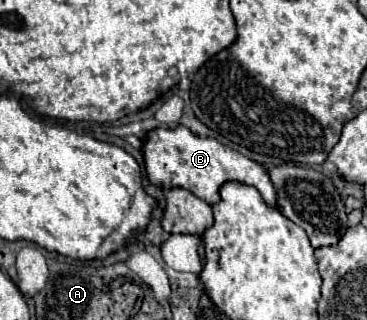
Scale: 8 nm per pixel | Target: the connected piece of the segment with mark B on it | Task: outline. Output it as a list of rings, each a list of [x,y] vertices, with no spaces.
[[[178,125],[176,129],[150,131],[144,143],[144,161],[146,161],[148,179],[152,183],[162,187],[184,187],[202,201],[206,201],[208,205],[218,203],[222,183],[238,181],[256,187],[264,203],[272,209],[278,209],[278,197],[276,197],[278,193],[274,191],[274,183],[270,183],[268,171],[260,163],[240,155],[230,147],[224,147],[212,137],[198,137],[184,125]]]

